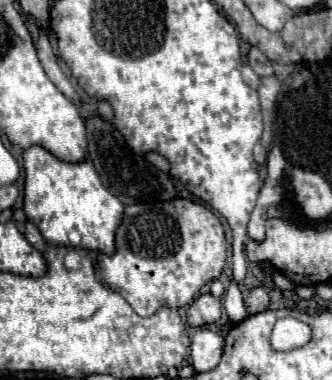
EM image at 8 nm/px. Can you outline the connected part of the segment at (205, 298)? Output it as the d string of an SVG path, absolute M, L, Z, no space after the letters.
M212 293L200 295L198 299L194 299L194 303L188 307L188 325L190 327L202 327L208 323L214 323L220 319L222 315L222 303L218 297L214 297Z

